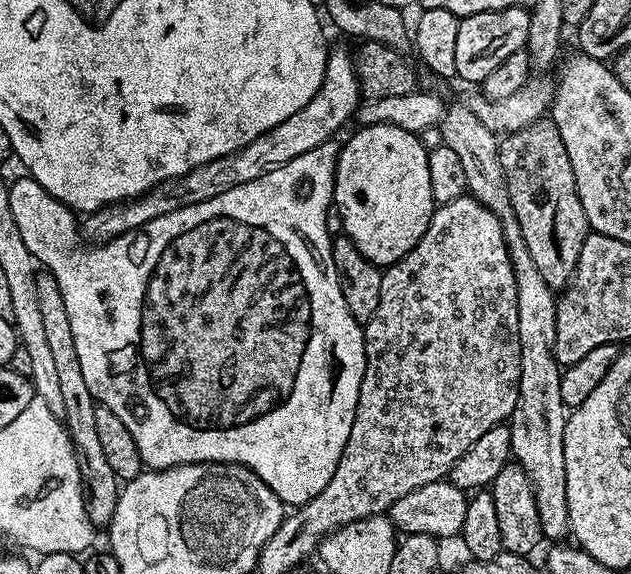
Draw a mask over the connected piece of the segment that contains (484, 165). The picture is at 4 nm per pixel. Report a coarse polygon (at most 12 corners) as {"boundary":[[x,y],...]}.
{"boundary":[[469,108],[440,123],[469,197],[500,220],[520,324],[511,447],[543,535],[570,528],[554,358],[556,292],[520,232],[499,135]]}

